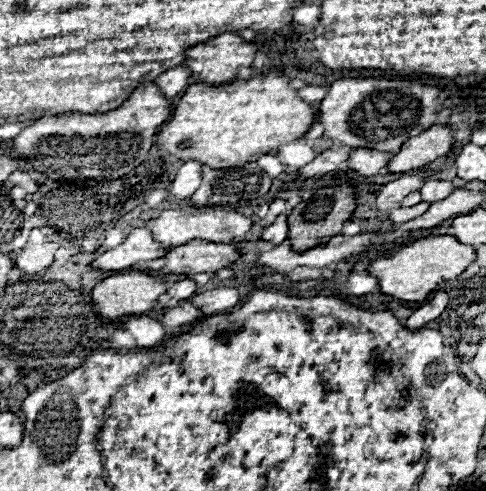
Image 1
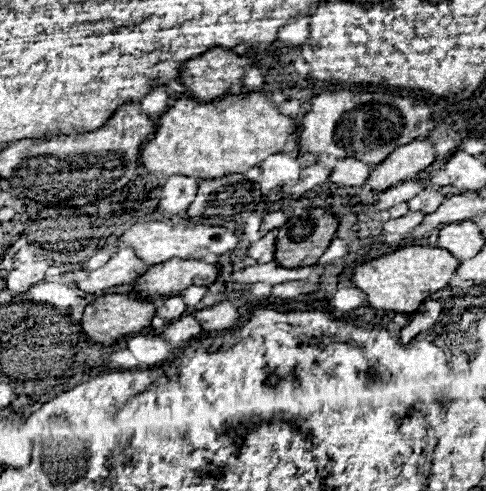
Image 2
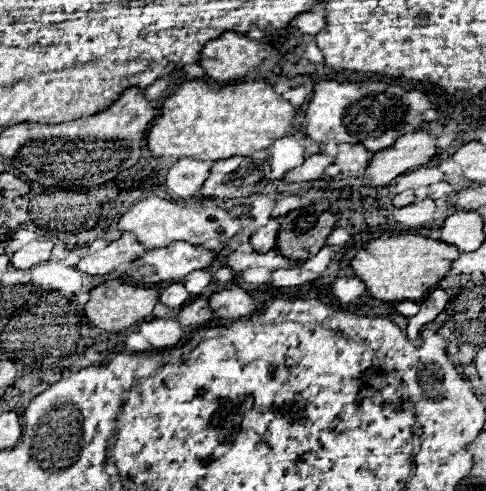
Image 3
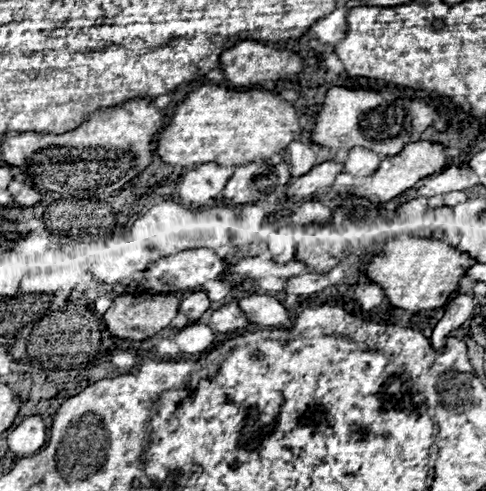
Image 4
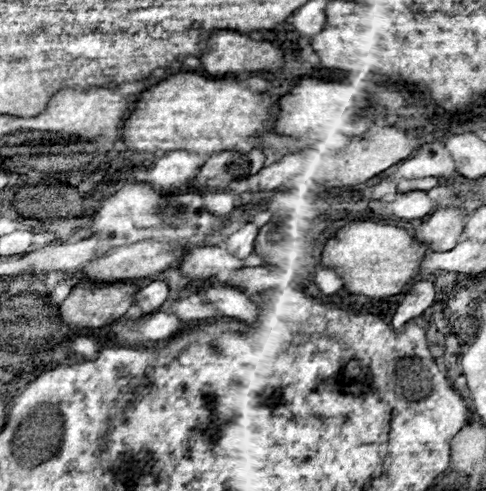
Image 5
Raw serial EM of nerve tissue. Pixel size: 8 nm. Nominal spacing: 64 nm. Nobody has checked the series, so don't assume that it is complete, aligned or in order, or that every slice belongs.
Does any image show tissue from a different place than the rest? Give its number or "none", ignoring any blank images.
none

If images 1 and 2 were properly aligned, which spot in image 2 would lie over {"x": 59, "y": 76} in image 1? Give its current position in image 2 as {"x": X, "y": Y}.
{"x": 48, "y": 95}

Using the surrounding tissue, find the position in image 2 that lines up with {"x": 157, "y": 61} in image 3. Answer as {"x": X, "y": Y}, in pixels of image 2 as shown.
{"x": 145, "y": 78}

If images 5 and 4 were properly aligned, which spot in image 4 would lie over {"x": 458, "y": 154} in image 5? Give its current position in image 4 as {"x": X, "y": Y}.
{"x": 484, "y": 168}

